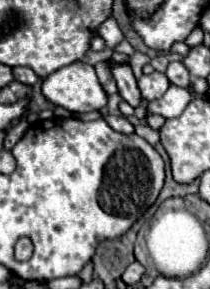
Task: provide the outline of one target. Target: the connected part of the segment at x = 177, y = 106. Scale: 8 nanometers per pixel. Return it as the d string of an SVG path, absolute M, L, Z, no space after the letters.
M169 85L169 89L165 91L165 95L161 99L155 99L147 105L147 117L149 115L163 115L165 119L171 117L179 117L179 113L183 113L183 109L189 105L191 101L191 93L183 87L177 85Z

